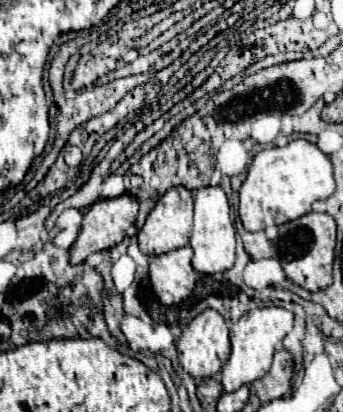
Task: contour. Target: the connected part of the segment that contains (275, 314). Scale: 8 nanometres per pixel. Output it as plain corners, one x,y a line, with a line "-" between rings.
260,307
254,311
248,311
240,317
238,323
230,329
230,341
232,341
232,353
228,363
222,367
222,385
224,391
236,391
242,385
252,385
256,379
264,377
270,371
272,355
280,341
290,333
294,323
294,315
282,307

